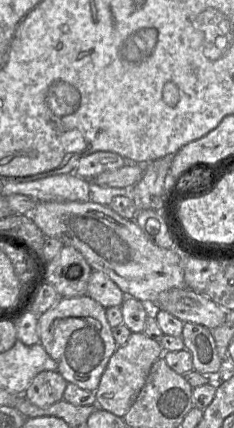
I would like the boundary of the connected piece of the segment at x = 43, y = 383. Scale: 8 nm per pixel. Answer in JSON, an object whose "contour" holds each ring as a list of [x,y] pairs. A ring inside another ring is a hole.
{"contour":[[[42,371],[36,375],[23,395],[31,404],[47,408],[63,399],[67,384],[58,371]]]}

